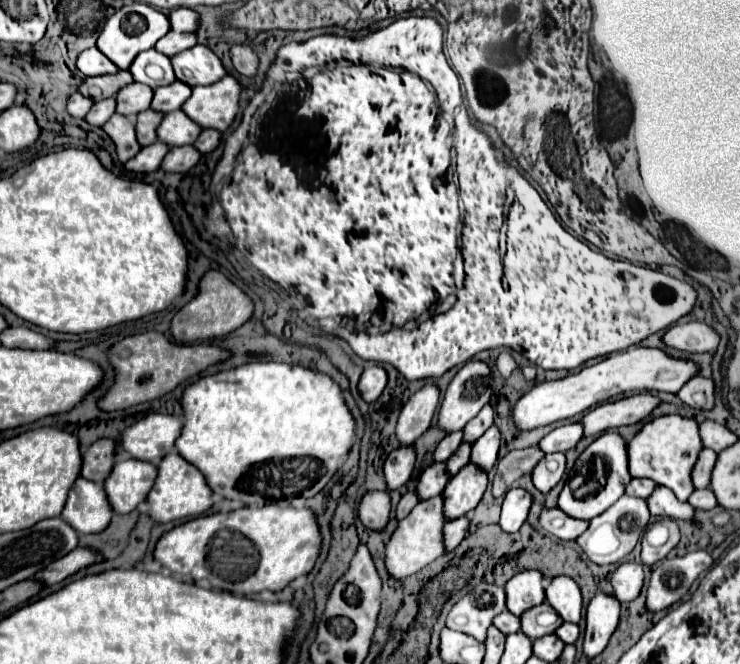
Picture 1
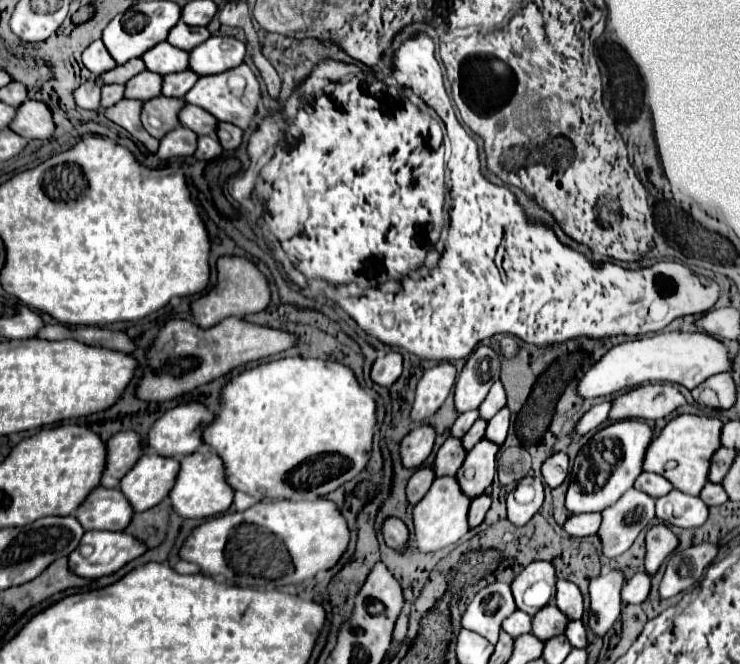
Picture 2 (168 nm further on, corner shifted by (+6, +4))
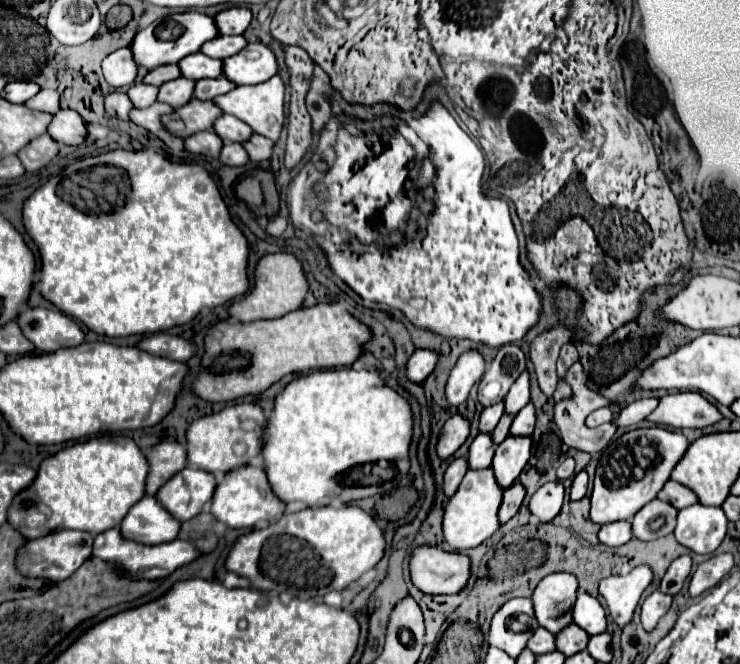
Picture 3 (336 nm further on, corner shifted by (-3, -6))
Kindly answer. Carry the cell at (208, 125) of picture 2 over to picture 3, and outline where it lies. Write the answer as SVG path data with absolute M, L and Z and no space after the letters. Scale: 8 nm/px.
M225 114L225 116L217 118L213 128L223 138L225 144L229 144L229 142L247 142L255 134L249 124L245 124L243 120L239 120L231 114Z

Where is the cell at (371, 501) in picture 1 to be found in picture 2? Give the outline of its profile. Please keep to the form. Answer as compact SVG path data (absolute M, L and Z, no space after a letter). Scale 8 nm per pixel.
M386 518L384 524L382 524L382 536L384 536L384 542L390 546L390 548L396 548L396 550L404 550L406 542L408 542L408 528L404 526L404 522L400 518Z

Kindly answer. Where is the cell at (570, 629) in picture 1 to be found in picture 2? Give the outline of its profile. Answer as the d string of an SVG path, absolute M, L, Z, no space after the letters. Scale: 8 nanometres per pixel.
M570 620L568 626L566 626L564 636L568 638L568 642L574 648L586 648L586 628L582 626L580 620Z

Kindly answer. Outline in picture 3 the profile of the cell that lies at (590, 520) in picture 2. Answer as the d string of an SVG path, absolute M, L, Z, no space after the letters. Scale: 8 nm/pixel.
M613 522L607 524L599 530L599 542L607 544L607 546L623 546L633 538L633 530L631 530L631 522Z

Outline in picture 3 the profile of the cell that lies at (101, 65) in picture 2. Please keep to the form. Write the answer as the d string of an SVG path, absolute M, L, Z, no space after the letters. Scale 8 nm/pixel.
M119 48L103 60L103 76L113 88L131 86L137 78L139 64L133 58L131 48Z

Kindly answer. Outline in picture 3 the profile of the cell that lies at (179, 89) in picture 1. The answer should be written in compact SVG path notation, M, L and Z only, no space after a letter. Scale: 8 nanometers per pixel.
M225 76L215 78L215 80L197 80L195 98L199 98L199 100L211 100L211 98L221 96L225 92L231 92L233 88L237 88L237 84L231 82L231 80L227 80Z

